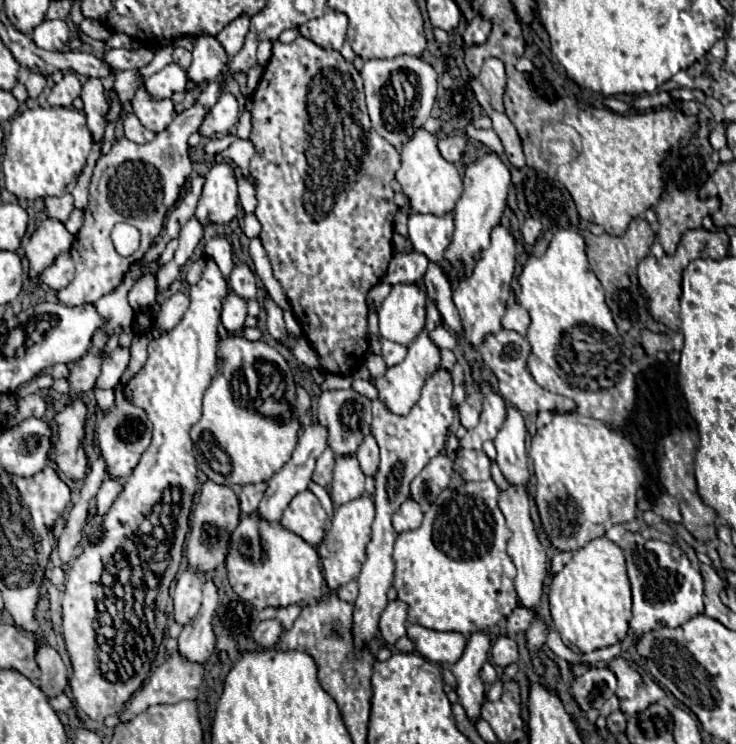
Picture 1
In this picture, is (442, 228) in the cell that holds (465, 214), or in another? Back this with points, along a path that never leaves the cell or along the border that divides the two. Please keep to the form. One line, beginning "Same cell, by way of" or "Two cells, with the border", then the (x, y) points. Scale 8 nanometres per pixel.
Two cells, with the border (454, 210), (455, 231), (453, 232), (452, 244), (449, 244), (448, 249), (446, 249), (445, 256), (457, 269), (459, 276)

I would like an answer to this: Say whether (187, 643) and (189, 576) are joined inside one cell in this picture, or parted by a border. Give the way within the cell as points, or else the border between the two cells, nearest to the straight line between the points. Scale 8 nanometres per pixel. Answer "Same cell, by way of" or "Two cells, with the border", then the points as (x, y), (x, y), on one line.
Two cells, with the border (183, 626), (191, 622), (191, 620), (196, 616), (196, 613), (198, 613), (198, 611), (200, 610), (203, 599), (202, 585), (204, 577)

